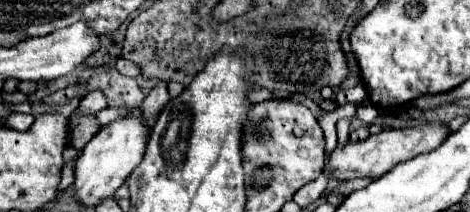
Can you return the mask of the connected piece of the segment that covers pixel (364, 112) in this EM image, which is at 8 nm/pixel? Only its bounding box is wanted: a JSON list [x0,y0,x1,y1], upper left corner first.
[355,106,379,122]

